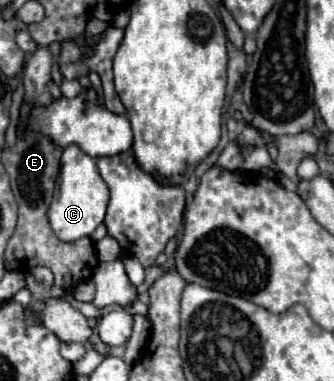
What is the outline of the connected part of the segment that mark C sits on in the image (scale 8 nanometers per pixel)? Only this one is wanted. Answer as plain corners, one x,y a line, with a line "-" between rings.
68,145
62,151
53,197
48,219
52,231
62,241
76,241
80,237
88,237
104,221
108,205
108,187
96,171
96,161
90,155
86,155
78,145

